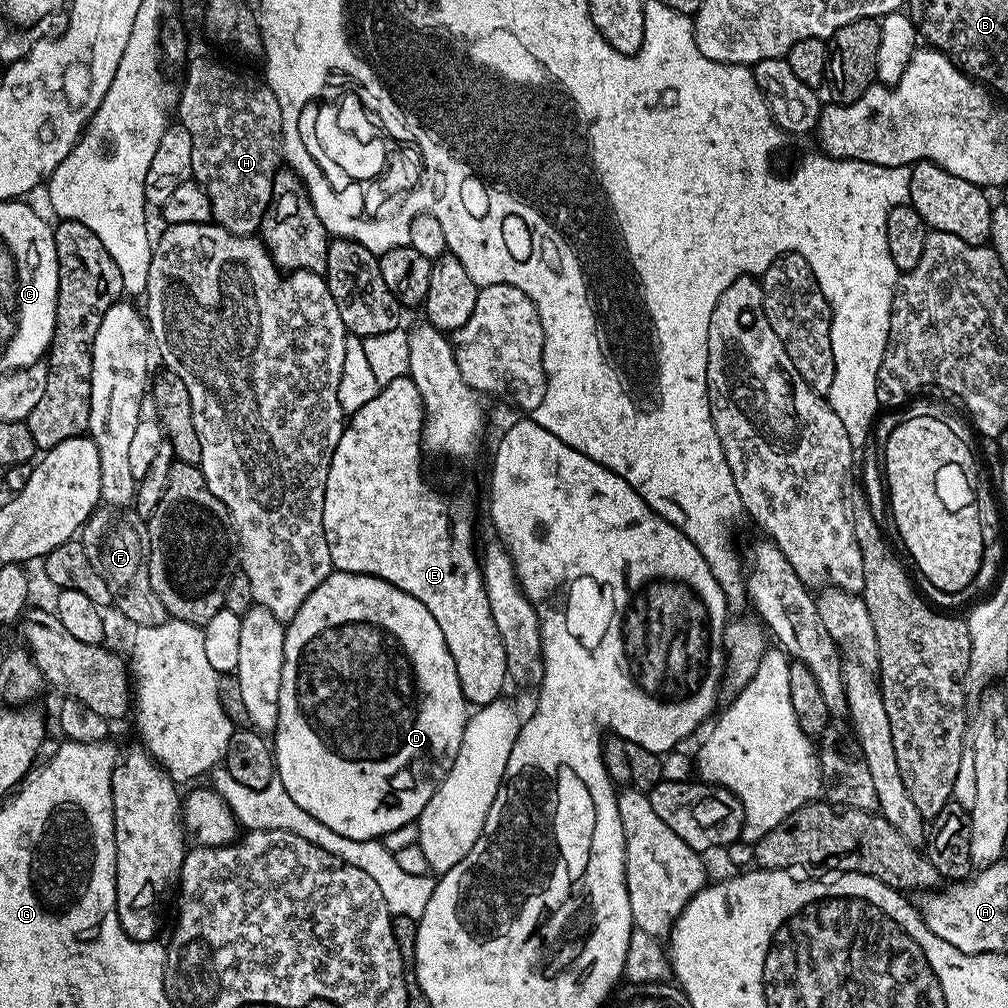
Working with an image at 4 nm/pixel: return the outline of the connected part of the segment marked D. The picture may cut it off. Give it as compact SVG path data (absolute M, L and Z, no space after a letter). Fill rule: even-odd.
M333 570L308 595L306 602L302 602L298 614L287 621L284 630L282 686L278 694L278 722L274 733L276 775L282 786L286 786L286 794L290 794L290 798L294 798L294 802L298 802L306 814L314 814L322 826L330 826L334 834L355 840L380 840L392 830L419 820L426 802L430 802L444 773L450 770L458 754L458 746L462 746L462 734L466 730L469 715L470 705L462 694L454 658L446 646L446 638L438 622L434 622L434 614L430 614L430 610L426 610L418 598L406 594L398 586L366 574Z

